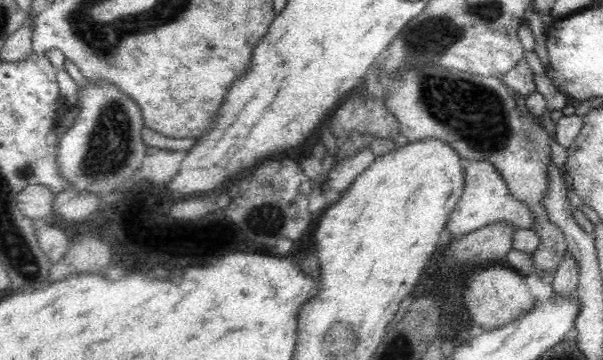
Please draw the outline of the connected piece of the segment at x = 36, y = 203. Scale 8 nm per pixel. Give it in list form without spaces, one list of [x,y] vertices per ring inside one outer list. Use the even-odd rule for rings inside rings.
[[[43,185],[26,186],[16,198],[17,209],[31,220],[45,218],[52,210],[55,195],[49,187]]]

